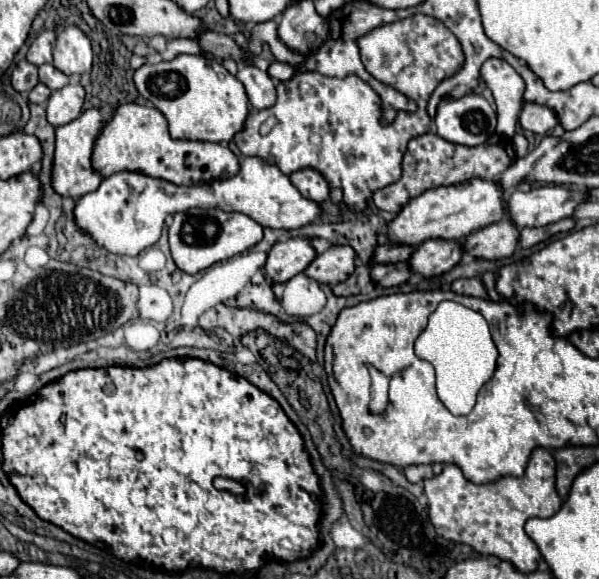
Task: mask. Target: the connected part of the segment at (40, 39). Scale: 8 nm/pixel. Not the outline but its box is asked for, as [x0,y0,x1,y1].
[26,30,56,66]

